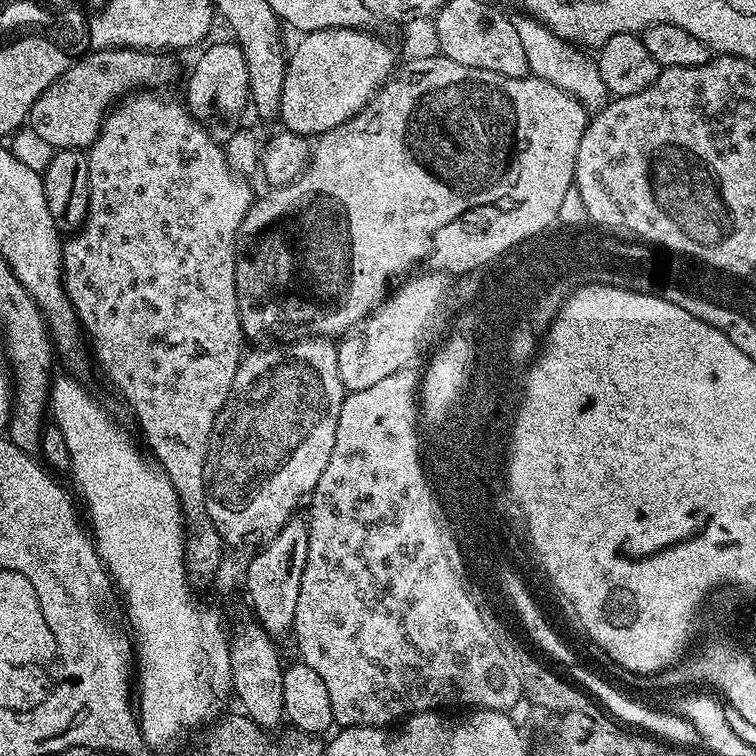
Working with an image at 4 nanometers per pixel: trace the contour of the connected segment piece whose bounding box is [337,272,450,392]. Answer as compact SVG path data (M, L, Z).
M440 272L421 274L424 275L405 279L403 285L397 291L395 289L356 331L349 333L337 345L338 370L345 391L364 390L382 382L400 368L409 367L418 353L445 335L450 322L445 275Z

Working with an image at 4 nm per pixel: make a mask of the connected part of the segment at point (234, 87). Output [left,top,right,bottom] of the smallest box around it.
[186,42,250,142]

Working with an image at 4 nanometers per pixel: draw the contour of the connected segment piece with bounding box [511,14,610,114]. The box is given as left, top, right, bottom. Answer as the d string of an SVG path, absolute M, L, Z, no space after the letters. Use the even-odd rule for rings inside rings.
M532 14L511 17L514 30L518 30L518 38L522 38L522 50L526 50L528 71L542 82L550 82L558 86L558 90L566 90L566 94L575 97L583 108L595 114L608 103L610 93L606 90L606 82L602 82L602 70L597 57L585 49L564 40L551 31L548 25Z

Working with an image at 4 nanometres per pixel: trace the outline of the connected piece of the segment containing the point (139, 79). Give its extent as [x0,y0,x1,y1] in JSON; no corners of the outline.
[27,48,176,150]

